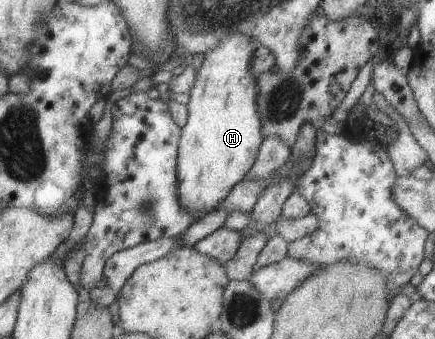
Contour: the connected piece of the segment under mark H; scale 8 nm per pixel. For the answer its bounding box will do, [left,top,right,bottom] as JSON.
[176,32,263,218]

